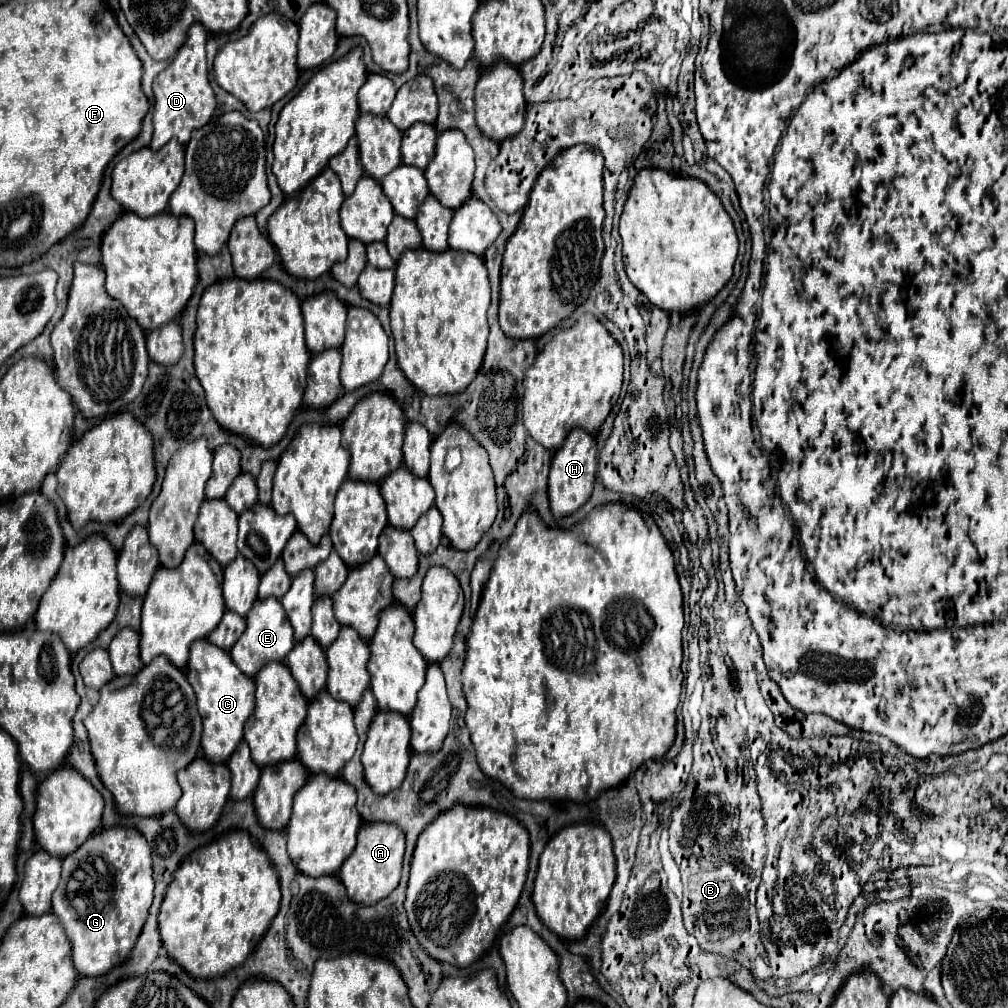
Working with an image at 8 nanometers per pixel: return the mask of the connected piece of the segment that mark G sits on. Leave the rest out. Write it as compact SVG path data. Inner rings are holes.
M111 827L91 835L75 853L63 859L63 877L53 893L53 913L59 917L73 945L73 963L83 977L107 975L117 963L129 957L141 927L147 919L147 911L153 901L153 869L151 851L145 837L137 829Z

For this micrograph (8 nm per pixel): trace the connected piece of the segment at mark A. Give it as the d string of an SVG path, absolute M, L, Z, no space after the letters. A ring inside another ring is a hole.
M365 823L357 835L357 845L353 853L343 861L339 871L339 879L343 881L347 895L353 903L373 905L399 885L401 867L405 853L405 833L393 823Z

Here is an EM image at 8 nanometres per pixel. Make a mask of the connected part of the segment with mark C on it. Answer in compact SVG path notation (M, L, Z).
M207 639L191 645L191 657L187 665L187 679L195 689L199 715L203 717L203 753L213 763L225 763L243 739L243 723L253 713L255 703L255 681L241 673L233 663L231 655Z

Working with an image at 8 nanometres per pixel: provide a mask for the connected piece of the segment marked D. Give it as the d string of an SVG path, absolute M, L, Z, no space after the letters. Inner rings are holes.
M193 23L189 27L189 37L187 43L181 47L173 63L157 75L153 81L153 93L155 93L155 109L153 109L153 139L151 139L151 149L159 151L165 143L175 139L181 145L187 145L193 131L209 123L217 101L215 93L209 85L209 73L207 73L207 57L205 57L205 41L207 41L207 31L201 27L201 23Z

